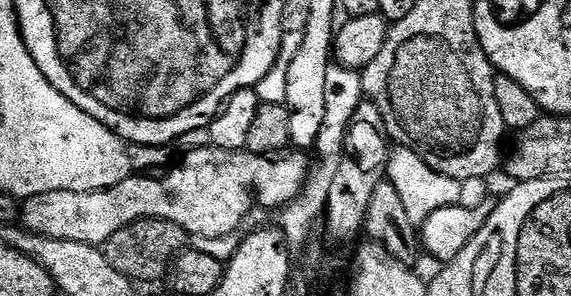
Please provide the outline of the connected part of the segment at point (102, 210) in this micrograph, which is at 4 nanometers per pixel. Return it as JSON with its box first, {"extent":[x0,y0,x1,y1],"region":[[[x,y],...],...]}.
{"extent":[19,146,307,246],"region":[[[201,146],[192,149],[190,156],[185,157],[173,167],[162,179],[151,178],[149,174],[131,174],[119,186],[111,186],[98,192],[68,192],[67,190],[51,190],[47,194],[28,197],[20,205],[19,220],[28,232],[34,232],[47,238],[59,238],[63,242],[83,242],[94,246],[103,246],[111,234],[119,234],[119,230],[130,228],[137,220],[170,220],[182,224],[190,237],[206,236],[215,238],[219,232],[213,228],[212,216],[222,224],[222,229],[237,230],[243,218],[254,207],[269,210],[276,206],[284,206],[298,196],[302,184],[306,180],[307,164],[299,157],[290,160],[256,156],[242,150],[239,152],[223,151],[212,146]]]}

